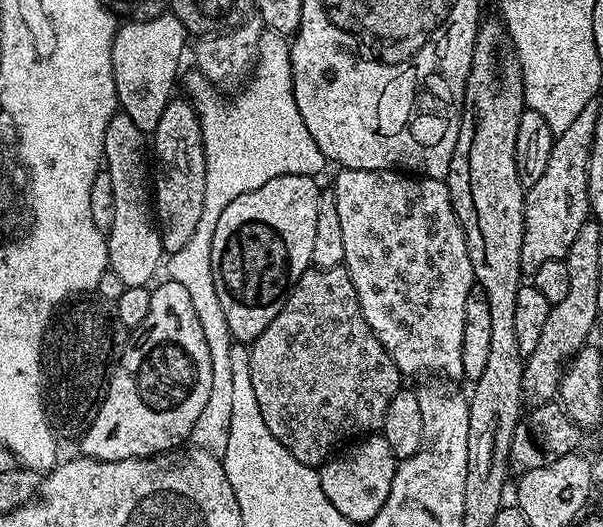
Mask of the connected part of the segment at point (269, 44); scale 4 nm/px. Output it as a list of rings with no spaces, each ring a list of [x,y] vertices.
[[[268,30],[260,33],[261,45],[257,51],[257,63],[253,66],[253,71],[248,77],[247,83],[233,96],[233,100],[228,100],[225,96],[220,96],[218,89],[210,84],[208,78],[196,70],[190,71],[191,74],[186,78],[185,84],[189,87],[187,93],[188,99],[191,101],[193,108],[197,111],[197,117],[201,120],[201,129],[203,130],[203,150],[205,151],[205,161],[207,162],[207,190],[203,198],[203,214],[199,217],[199,226],[197,232],[191,234],[191,238],[187,242],[187,246],[183,246],[183,250],[172,253],[167,260],[167,268],[169,264],[168,279],[174,280],[187,290],[188,297],[191,298],[191,303],[195,306],[195,318],[199,318],[199,326],[203,326],[203,338],[207,338],[207,350],[211,354],[211,394],[207,394],[207,406],[203,406],[203,411],[199,413],[199,419],[195,421],[195,426],[191,430],[189,440],[192,447],[202,448],[207,450],[211,455],[221,458],[224,457],[227,450],[227,430],[231,426],[231,405],[232,405],[232,376],[231,371],[231,350],[234,346],[234,338],[229,333],[227,326],[227,317],[223,314],[223,306],[219,302],[219,294],[215,290],[215,282],[213,281],[213,273],[215,271],[215,261],[211,258],[211,241],[215,239],[215,225],[219,223],[219,218],[223,214],[223,210],[227,210],[227,206],[231,206],[231,202],[235,202],[235,198],[239,198],[239,194],[247,194],[251,190],[259,190],[259,186],[263,186],[263,182],[271,182],[271,178],[279,178],[283,174],[303,174],[304,176],[316,177],[317,172],[321,172],[327,167],[327,161],[323,153],[319,150],[319,146],[315,142],[315,138],[311,138],[311,130],[307,130],[306,123],[303,122],[303,114],[299,114],[299,106],[295,104],[295,94],[293,93],[293,75],[291,74],[291,54],[289,53],[290,41],[286,37],[281,36],[277,32]]]

